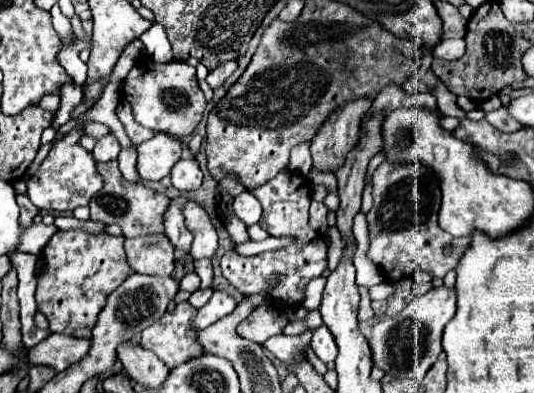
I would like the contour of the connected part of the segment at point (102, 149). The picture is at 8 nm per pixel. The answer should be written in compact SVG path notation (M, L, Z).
M109 133L109 135L105 135L105 137L101 137L101 139L97 141L97 145L95 145L95 149L93 149L93 157L95 157L95 161L109 163L109 161L117 159L119 151L121 151L119 141L115 139L113 133Z

